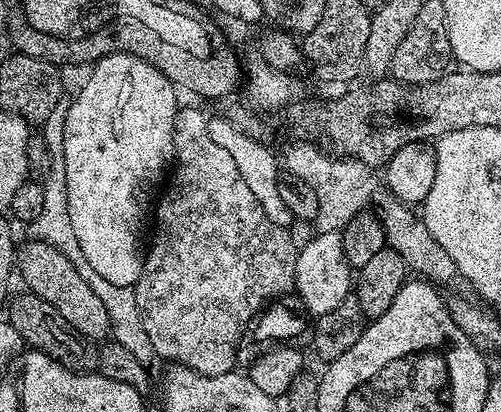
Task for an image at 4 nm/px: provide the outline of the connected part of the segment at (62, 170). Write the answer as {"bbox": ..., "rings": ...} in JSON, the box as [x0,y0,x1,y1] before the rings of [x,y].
{"bbox":[32,92,95,290],"rings":[[[63,92],[59,98],[59,102],[55,104],[51,115],[47,118],[47,122],[41,126],[41,135],[44,141],[47,142],[49,151],[51,152],[51,171],[44,183],[43,192],[43,207],[42,213],[39,214],[32,225],[33,234],[46,244],[54,245],[60,249],[69,261],[79,270],[79,274],[87,280],[87,284],[91,286],[91,290],[95,289],[95,282],[89,274],[89,270],[85,268],[87,260],[83,258],[83,250],[79,247],[79,242],[76,241],[75,230],[72,229],[70,211],[67,205],[67,184],[66,184],[66,163],[63,157],[63,128],[66,126],[67,110],[70,109],[73,96],[70,93]]]}

